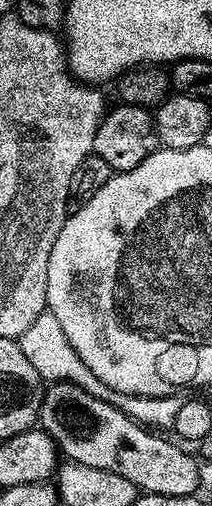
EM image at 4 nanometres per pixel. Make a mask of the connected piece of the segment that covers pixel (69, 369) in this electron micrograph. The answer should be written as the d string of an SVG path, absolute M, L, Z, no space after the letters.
M49 311L39 314L17 340L21 352L25 354L25 359L33 363L37 375L42 377L44 382L68 381L89 391L89 395L97 395L97 399L102 399L105 403L117 407L117 411L121 411L125 416L131 417L144 427L150 427L155 431L174 430L177 410L181 407L181 400L178 396L138 397L137 395L125 395L125 391L113 391L113 387L105 387L105 383L101 383L101 379L97 379L97 375L93 375L93 371L89 371L89 367L81 363L81 355L73 351L73 343L65 339L65 331L61 331L61 323L57 323L57 315Z

